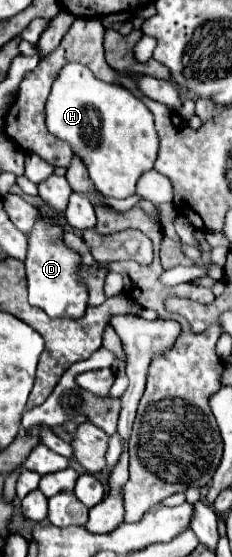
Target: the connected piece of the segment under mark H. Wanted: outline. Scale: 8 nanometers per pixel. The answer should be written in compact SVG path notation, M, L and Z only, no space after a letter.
M78 62L66 64L52 84L52 92L46 102L46 128L50 130L50 134L70 144L72 152L86 164L96 190L106 198L132 196L138 178L146 170L152 170L158 154L158 134L154 130L150 110L126 88L98 80L86 66Z

